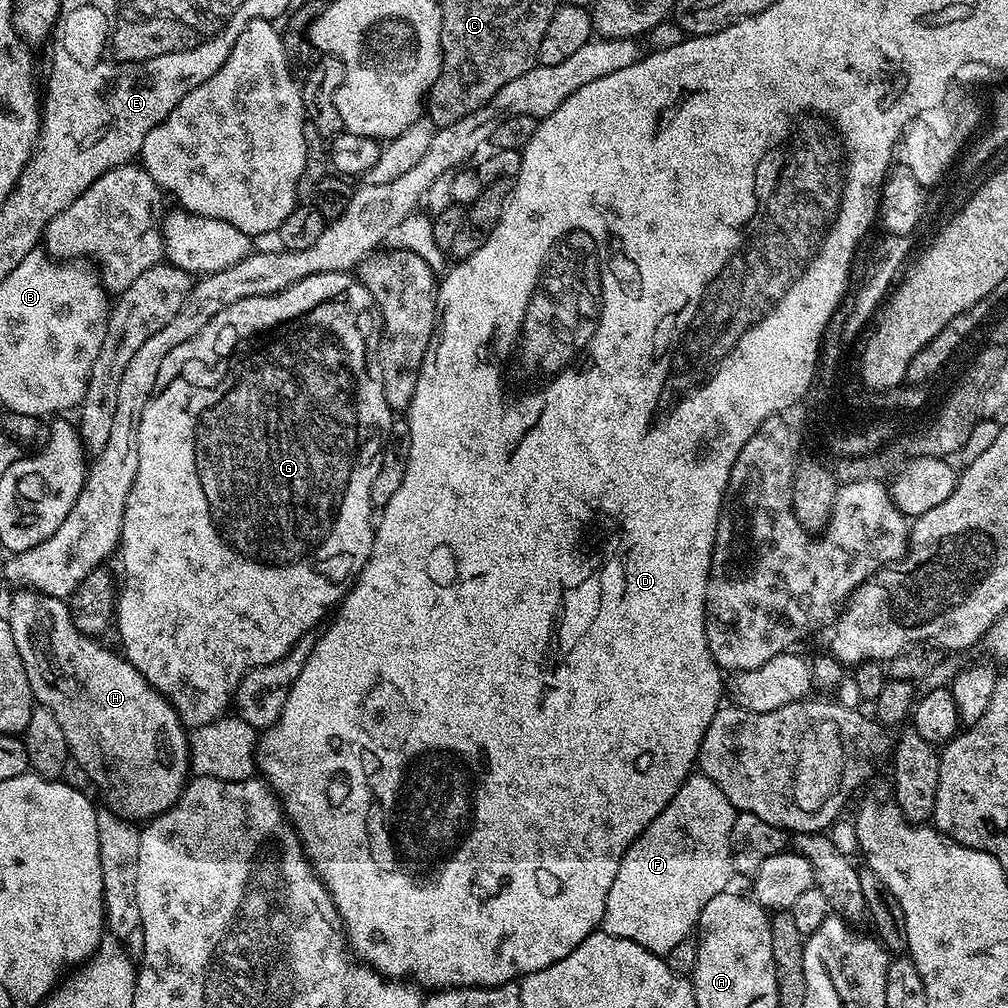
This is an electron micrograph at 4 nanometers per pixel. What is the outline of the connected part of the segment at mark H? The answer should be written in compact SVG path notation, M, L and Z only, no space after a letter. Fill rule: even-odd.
M20 588L12 598L8 621L11 626L11 633L14 635L14 644L18 647L18 654L22 658L23 666L26 669L27 681L30 683L33 699L44 707L58 720L62 727L62 734L66 737L69 755L71 759L84 770L85 774L100 788L107 802L107 807L117 816L130 822L144 822L159 816L167 809L176 804L184 791L184 785L190 776L190 765L188 762L188 732L182 724L176 708L149 681L137 670L123 655L112 652L102 646L97 639L82 634L75 626L72 615L69 613L67 603L57 596L46 595L37 592L32 588Z

